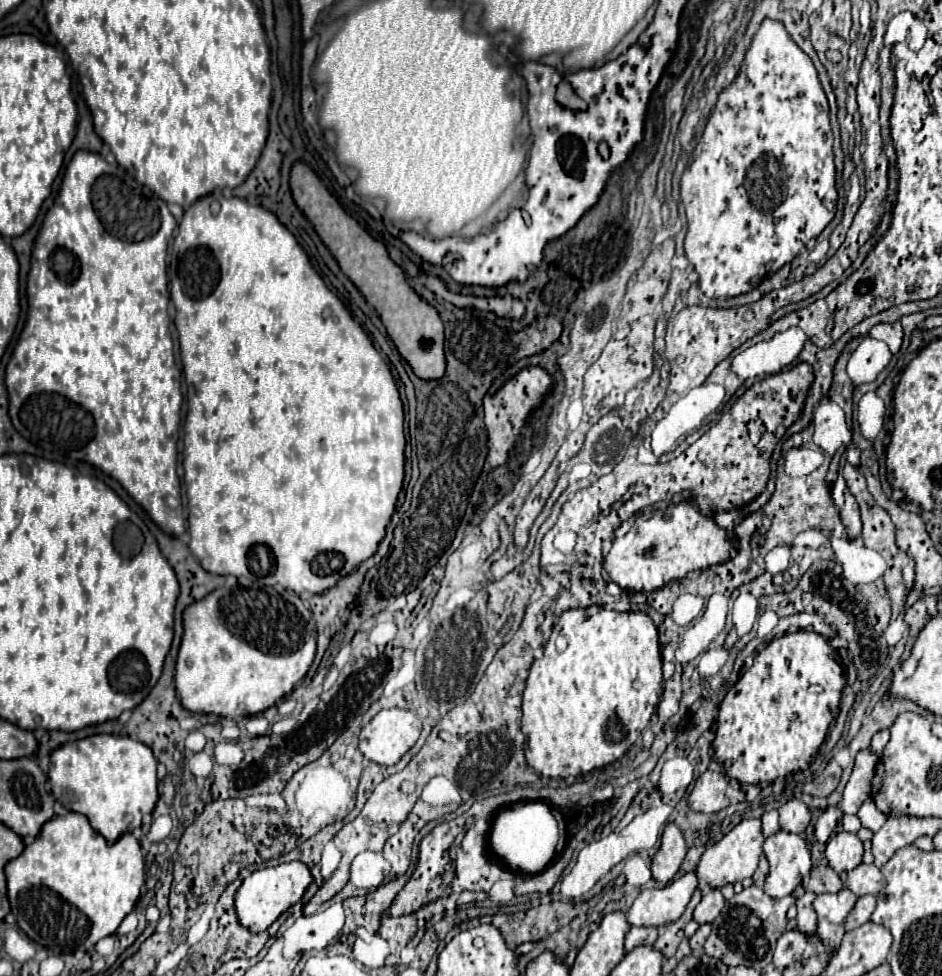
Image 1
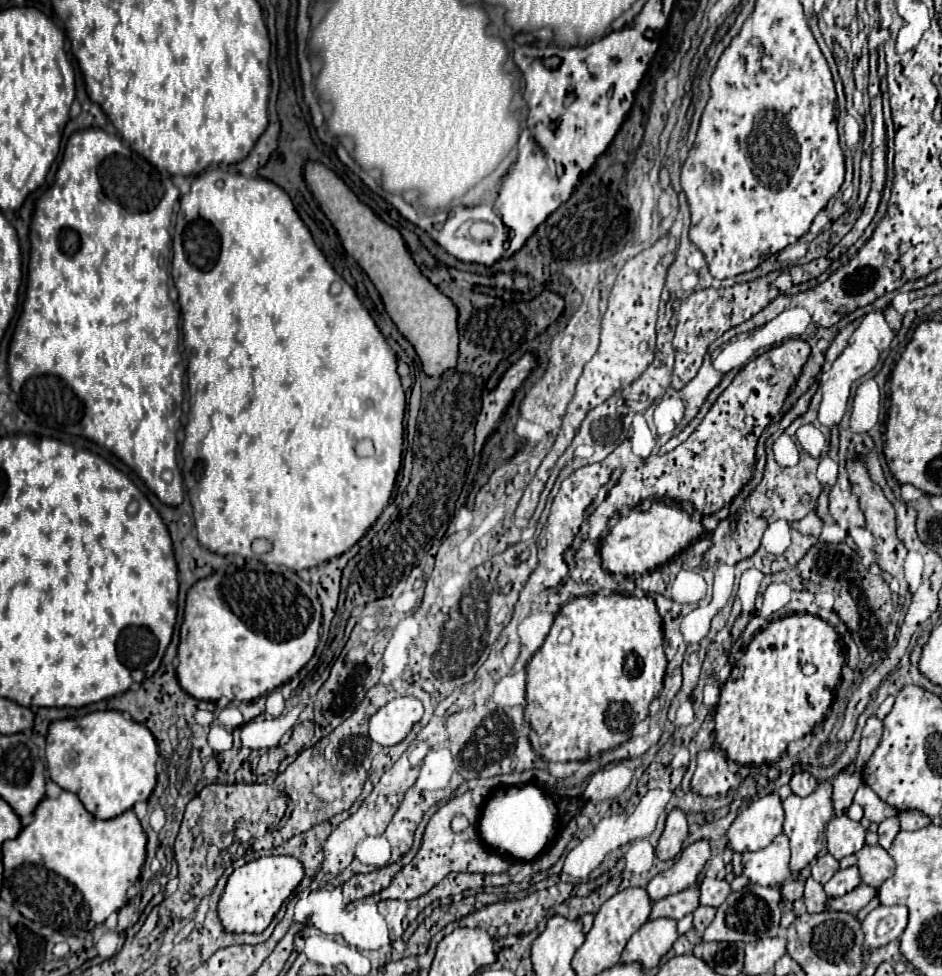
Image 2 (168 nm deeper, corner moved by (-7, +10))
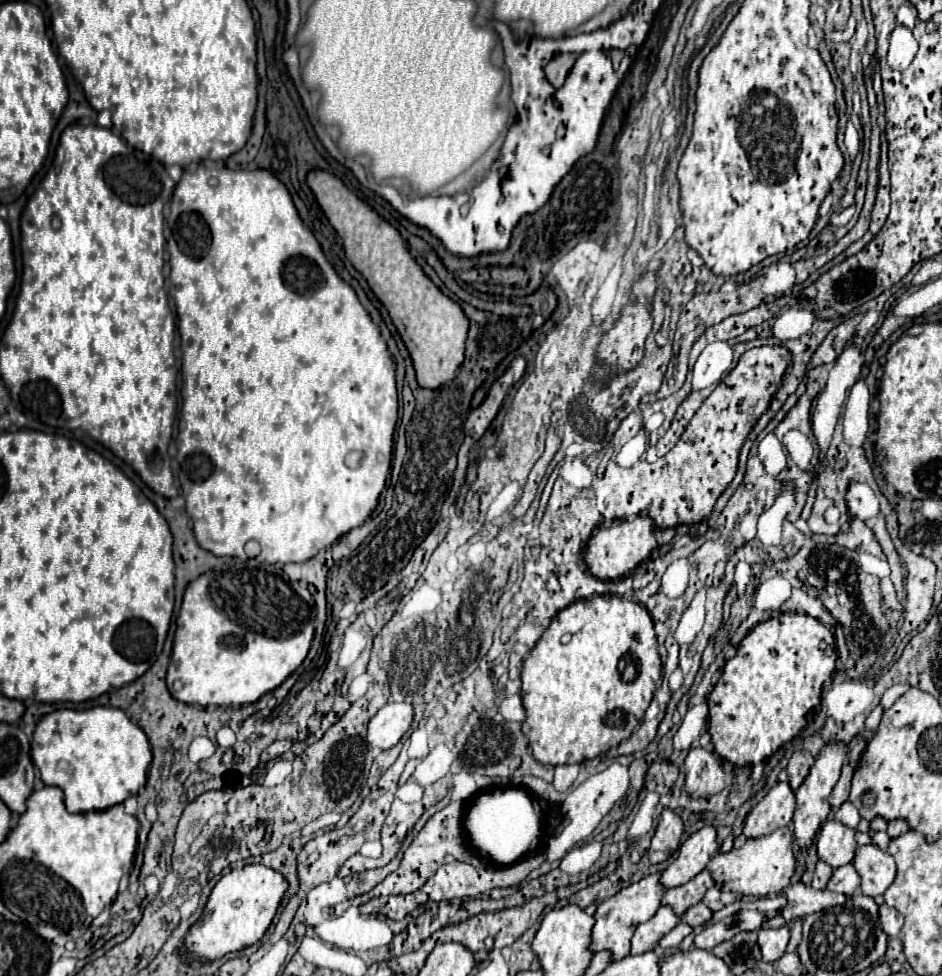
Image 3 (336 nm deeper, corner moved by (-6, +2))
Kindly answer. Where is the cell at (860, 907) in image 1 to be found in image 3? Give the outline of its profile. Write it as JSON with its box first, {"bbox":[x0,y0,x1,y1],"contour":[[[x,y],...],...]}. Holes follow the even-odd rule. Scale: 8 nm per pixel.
{"bbox":[779,881,847,921],"contour":[[[801,881],[789,885],[787,891],[785,891],[785,897],[787,897],[787,905],[779,911],[779,915],[785,921],[823,911],[827,907],[843,905],[847,901],[847,895],[839,895],[839,893],[833,893],[833,891],[827,891],[827,889],[817,891],[809,885],[803,885]]]}

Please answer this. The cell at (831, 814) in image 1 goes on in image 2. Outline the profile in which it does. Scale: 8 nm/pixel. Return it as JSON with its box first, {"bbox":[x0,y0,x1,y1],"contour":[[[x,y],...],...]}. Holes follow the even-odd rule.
{"bbox":[832,767,862,815],"contour":[[[854,767],[844,769],[840,775],[836,775],[832,779],[832,785],[834,785],[832,803],[834,803],[836,815],[844,815],[848,811],[848,807],[852,805],[854,793],[856,793],[856,789],[858,789],[860,783],[862,783],[862,779],[854,773]]]}

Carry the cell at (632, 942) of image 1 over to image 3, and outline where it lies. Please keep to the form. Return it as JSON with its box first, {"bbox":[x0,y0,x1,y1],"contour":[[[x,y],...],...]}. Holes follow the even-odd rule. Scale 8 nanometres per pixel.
{"bbox":[661,869,714,915],"contour":[[[703,869],[695,879],[687,881],[687,883],[683,883],[683,885],[679,885],[679,887],[667,889],[661,903],[663,903],[663,905],[671,905],[677,915],[683,915],[685,909],[689,909],[691,905],[699,903],[699,901],[703,899],[705,891],[713,886],[714,881],[711,879],[709,871]]]}

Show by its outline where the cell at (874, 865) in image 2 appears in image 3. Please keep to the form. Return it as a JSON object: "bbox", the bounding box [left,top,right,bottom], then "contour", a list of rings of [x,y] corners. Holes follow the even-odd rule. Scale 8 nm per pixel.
{"bbox":[853,843,895,897],"contour":[[[873,843],[857,847],[853,865],[861,877],[863,895],[877,897],[885,893],[885,889],[895,879],[895,859],[887,851],[875,847]]]}

